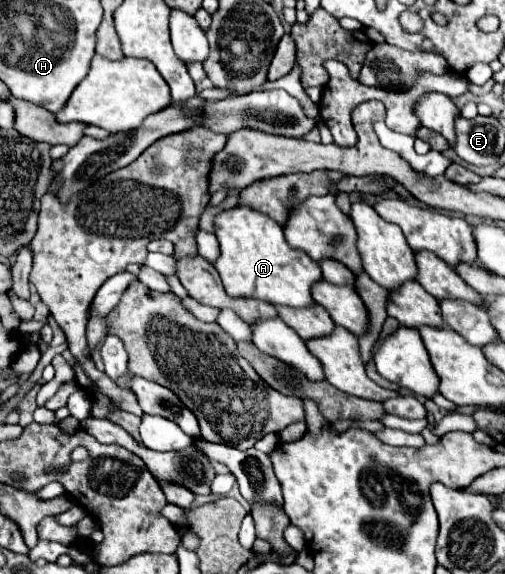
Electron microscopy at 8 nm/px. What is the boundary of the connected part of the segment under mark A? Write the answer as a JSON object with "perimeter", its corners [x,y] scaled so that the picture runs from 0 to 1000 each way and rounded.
{"perimeter":[[[465,359],[426,376],[426,411],[438,443],[422,463],[430,467],[450,512],[513,519],[576,537],[624,530],[616,519],[616,495],[636,488],[632,460],[616,456],[600,436],[580,436],[564,422],[560,397],[545,383],[493,359]]]}

